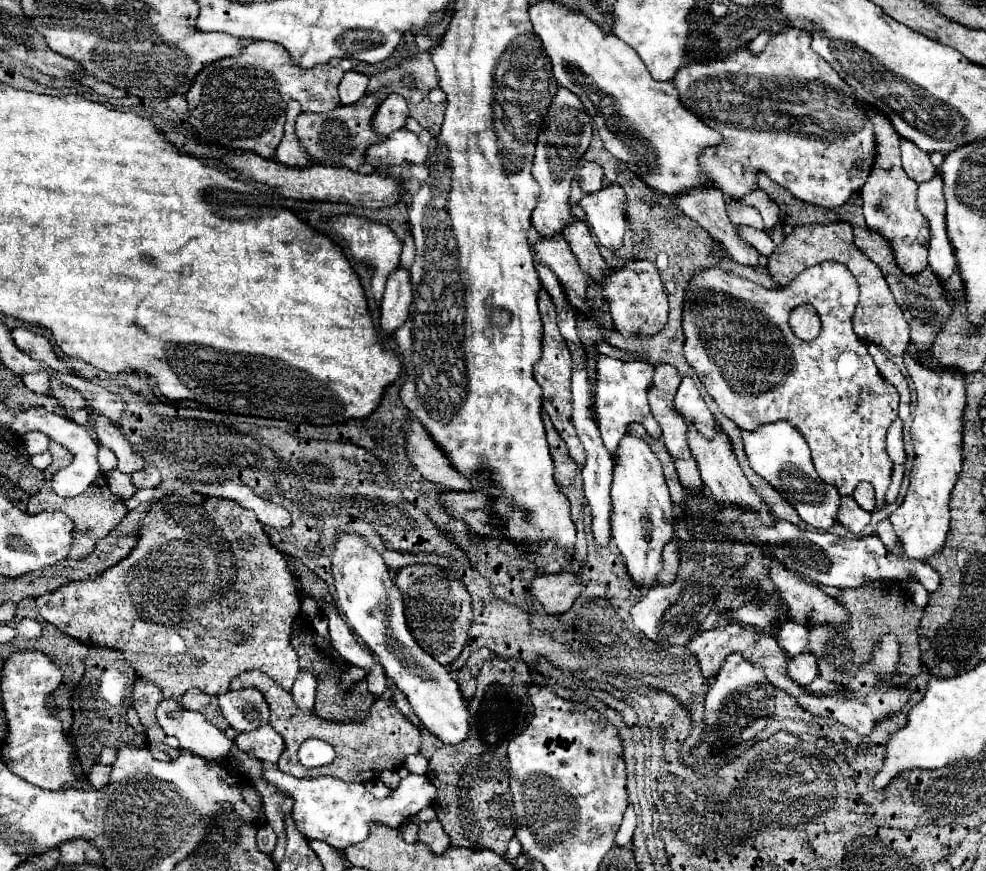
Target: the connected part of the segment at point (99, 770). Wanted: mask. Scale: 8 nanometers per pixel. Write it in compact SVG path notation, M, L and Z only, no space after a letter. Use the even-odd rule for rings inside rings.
M96 764L96 766L92 768L92 772L88 774L88 782L90 782L96 790L100 790L100 788L104 788L104 786L108 784L108 780L110 780L110 772L112 772L112 766Z

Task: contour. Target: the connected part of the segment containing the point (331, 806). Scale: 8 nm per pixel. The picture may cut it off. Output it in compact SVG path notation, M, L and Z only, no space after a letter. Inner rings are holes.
M276 766L264 770L264 778L274 784L280 792L286 792L294 798L294 810L291 816L297 829L308 839L320 840L335 849L345 850L348 846L362 842L368 837L370 826L382 822L386 826L400 826L406 818L416 816L422 808L430 806L436 798L436 788L430 784L426 776L410 774L408 778L400 780L400 786L392 790L392 794L384 800L374 798L362 784L340 782L332 776L322 776L314 780L298 780Z

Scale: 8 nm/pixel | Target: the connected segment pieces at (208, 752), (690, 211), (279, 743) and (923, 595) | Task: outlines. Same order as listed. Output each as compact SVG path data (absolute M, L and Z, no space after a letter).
M164 700L156 710L156 718L166 734L182 740L184 750L190 750L214 762L228 758L228 748L232 748L232 740L228 740L226 734L210 724L200 712L190 712L180 708L172 700Z
M708 188L708 190L692 190L692 192L682 194L682 196L676 196L676 198L672 198L672 200L680 206L680 210L682 210L688 218L692 218L694 222L698 222L698 224L700 224L700 226L702 226L716 242L720 242L736 262L746 264L746 266L758 266L758 264L764 264L762 254L756 252L750 244L746 244L746 242L740 238L736 226L728 220L728 216L726 216L724 194L722 194L720 190L714 190L714 188Z
M264 724L252 732L242 732L234 738L234 742L242 752L270 764L276 764L280 752L284 752L284 740L270 724Z
M914 580L912 588L910 588L910 594L912 594L912 600L914 600L920 608L924 608L924 606L928 604L928 592L926 592L924 586L920 586L918 580Z

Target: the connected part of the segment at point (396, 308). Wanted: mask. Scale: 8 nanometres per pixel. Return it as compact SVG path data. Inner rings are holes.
M398 266L394 274L388 276L386 292L382 298L382 316L380 324L382 330L392 334L398 326L402 326L408 318L408 308L412 302L412 282L410 282L410 270L404 266Z

